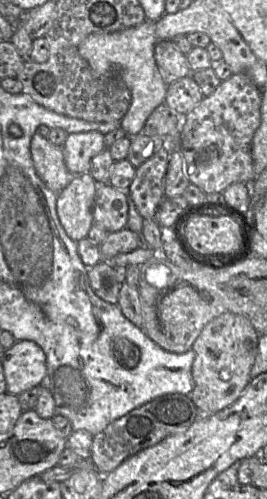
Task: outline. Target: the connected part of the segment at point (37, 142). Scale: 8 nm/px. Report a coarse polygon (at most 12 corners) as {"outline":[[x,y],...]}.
{"outline":[[36,132],[30,151],[37,175],[59,194],[75,176],[62,146]]}

